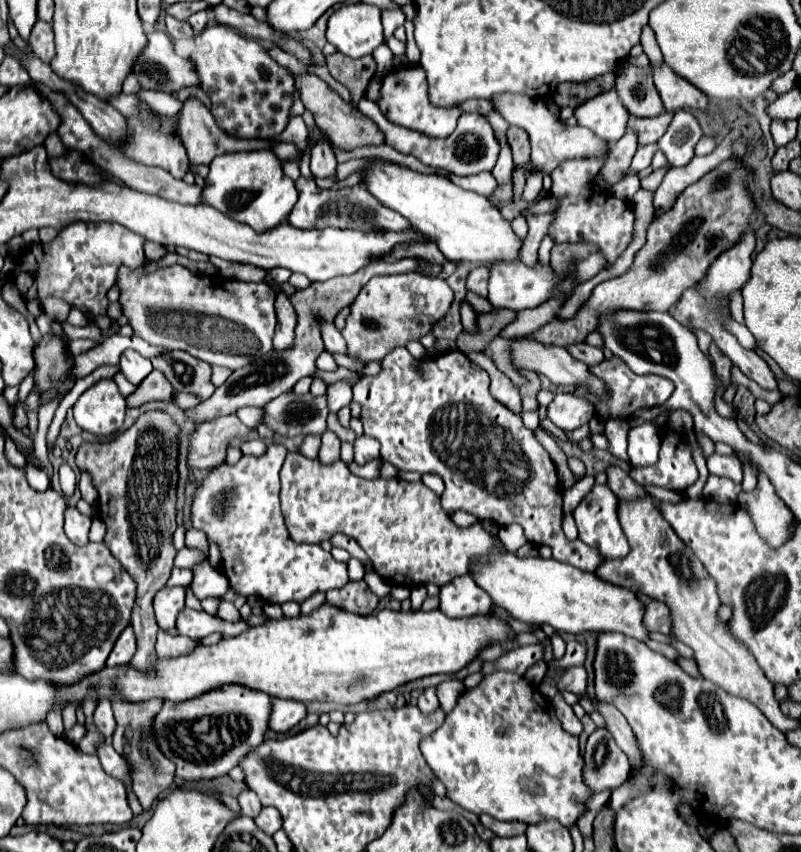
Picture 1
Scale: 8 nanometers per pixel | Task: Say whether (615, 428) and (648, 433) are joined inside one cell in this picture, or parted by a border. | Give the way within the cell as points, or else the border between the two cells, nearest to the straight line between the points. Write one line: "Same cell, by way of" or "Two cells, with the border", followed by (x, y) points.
Two cells, with the border (628, 466), (629, 457), (627, 454), (627, 436), (631, 428)

